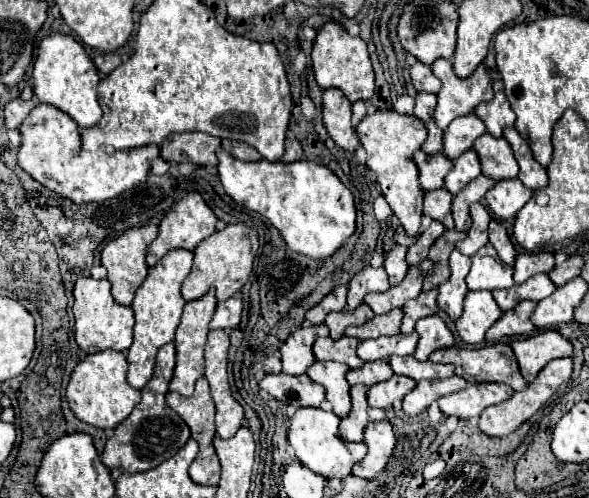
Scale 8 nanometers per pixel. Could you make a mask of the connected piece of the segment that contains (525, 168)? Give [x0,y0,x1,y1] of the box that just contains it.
[502,128,548,190]

